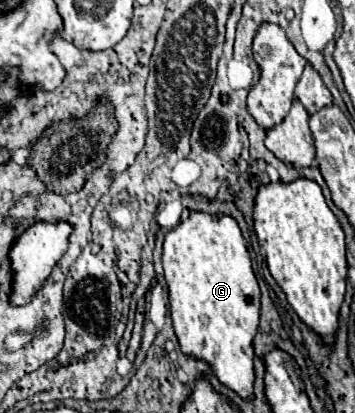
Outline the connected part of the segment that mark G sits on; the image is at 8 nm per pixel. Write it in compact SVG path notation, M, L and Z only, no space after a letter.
M192 211L188 219L166 233L162 265L170 293L174 333L182 351L210 363L216 377L240 397L252 397L252 339L260 319L260 289L238 223L230 215Z

